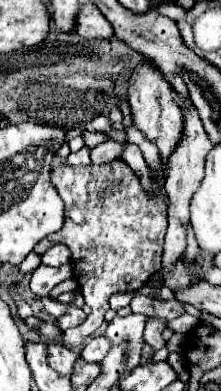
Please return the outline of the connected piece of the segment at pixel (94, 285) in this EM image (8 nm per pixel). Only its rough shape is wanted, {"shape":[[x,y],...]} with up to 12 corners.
{"shape":[[121,158],[55,166],[65,222],[33,250],[71,250],[89,318],[161,268],[167,204]]}

